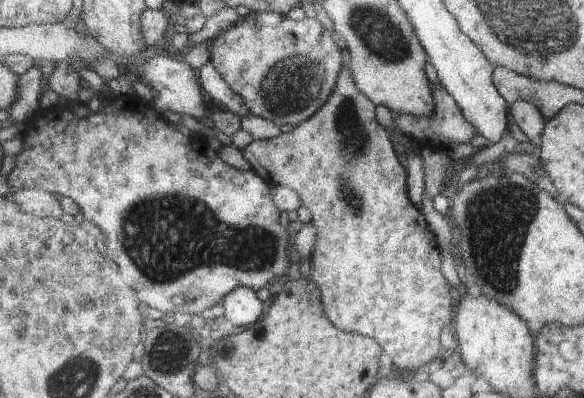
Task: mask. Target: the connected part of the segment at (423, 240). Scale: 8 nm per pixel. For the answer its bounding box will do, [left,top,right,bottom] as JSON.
[242,66,454,375]

